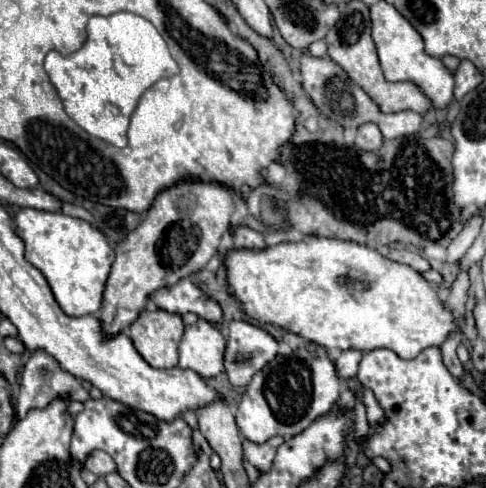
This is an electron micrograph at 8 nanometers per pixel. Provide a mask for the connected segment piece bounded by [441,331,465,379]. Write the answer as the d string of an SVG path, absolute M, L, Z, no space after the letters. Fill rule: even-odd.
M457 331L457 333L451 333L449 339L441 345L443 363L445 363L445 367L449 369L449 373L451 373L455 379L463 379L463 375L465 375L465 369L463 369L461 361L457 359L457 353L455 353L457 345L461 343L461 339L463 339L463 333Z

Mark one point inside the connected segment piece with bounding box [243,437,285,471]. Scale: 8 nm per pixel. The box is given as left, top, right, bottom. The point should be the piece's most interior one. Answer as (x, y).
(261, 456)

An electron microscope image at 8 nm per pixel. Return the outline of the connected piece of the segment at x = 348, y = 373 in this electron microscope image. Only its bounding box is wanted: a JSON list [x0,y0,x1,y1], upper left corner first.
[335,351,363,379]

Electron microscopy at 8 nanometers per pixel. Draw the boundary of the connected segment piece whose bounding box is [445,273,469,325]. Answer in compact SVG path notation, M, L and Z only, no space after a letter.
M459 273L455 283L449 289L449 295L445 299L445 307L451 309L455 315L457 323L463 325L463 313L465 313L465 299L467 299L467 289L469 289L469 277L467 273Z

